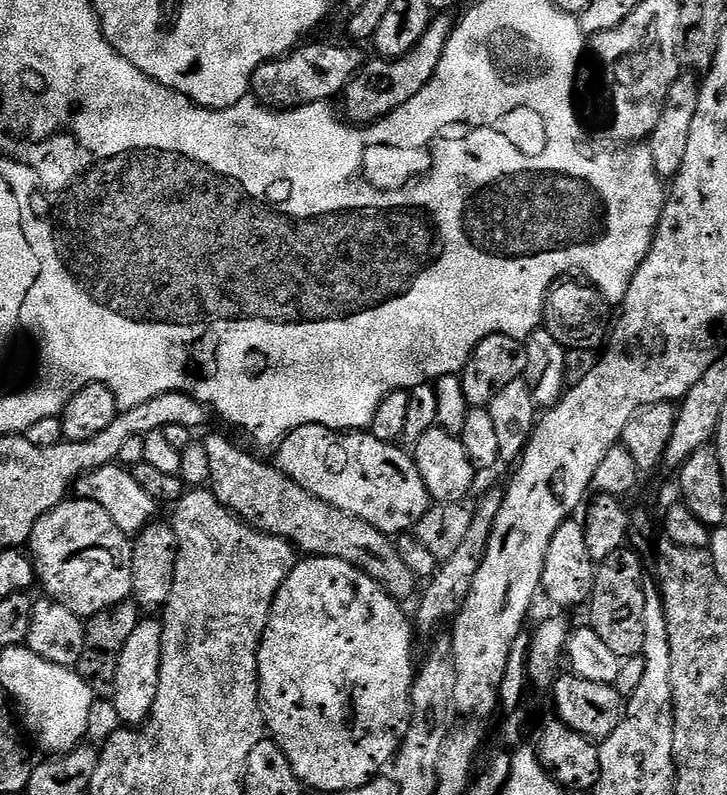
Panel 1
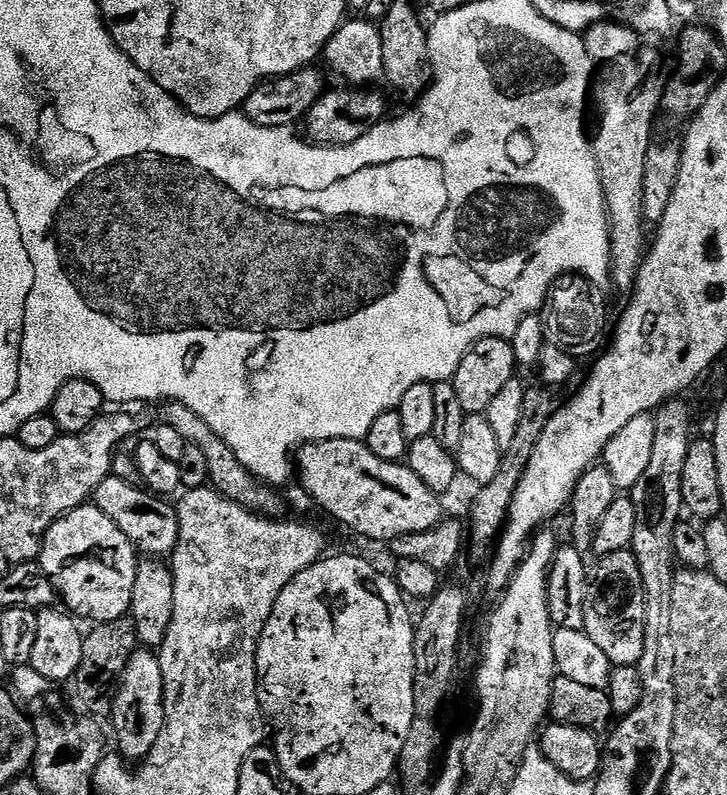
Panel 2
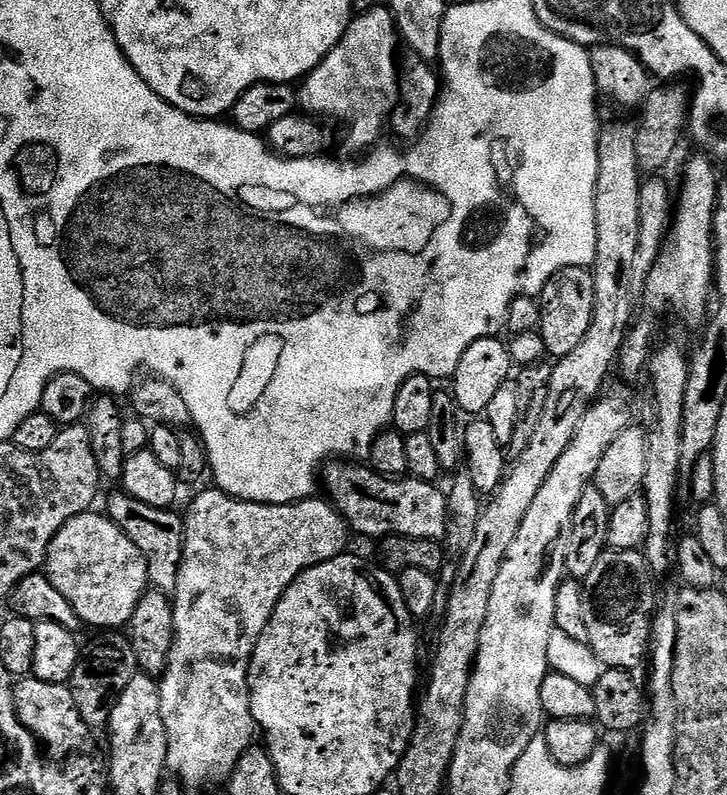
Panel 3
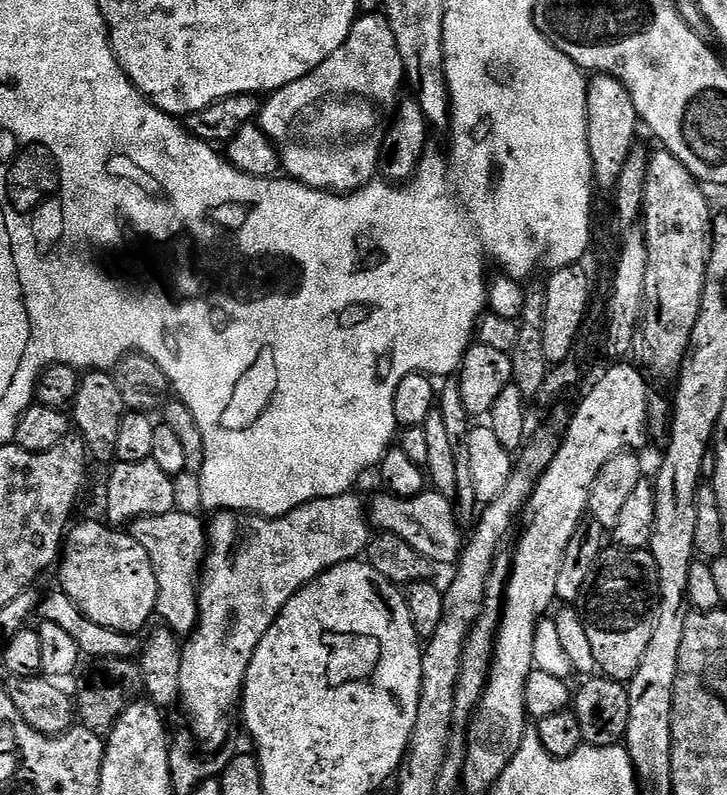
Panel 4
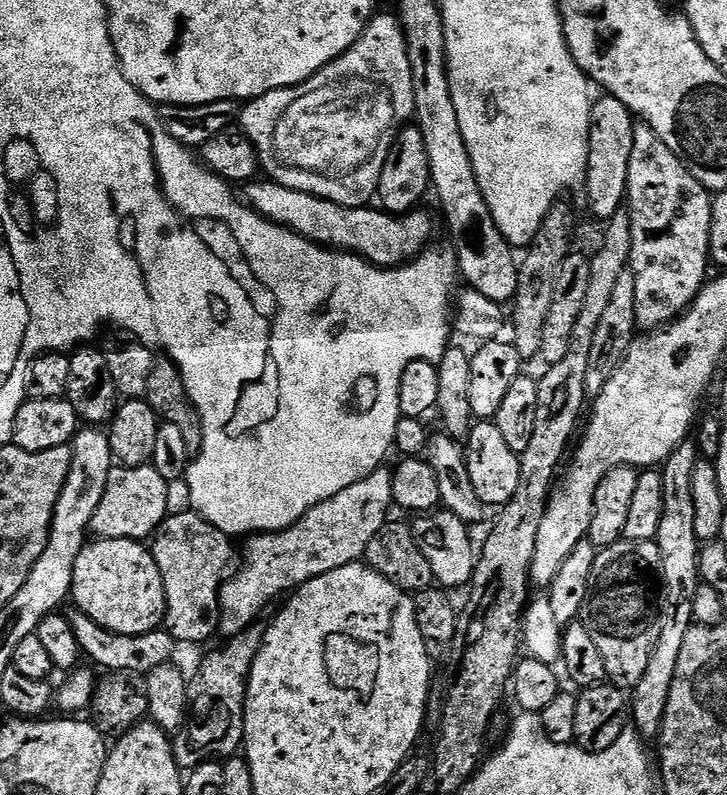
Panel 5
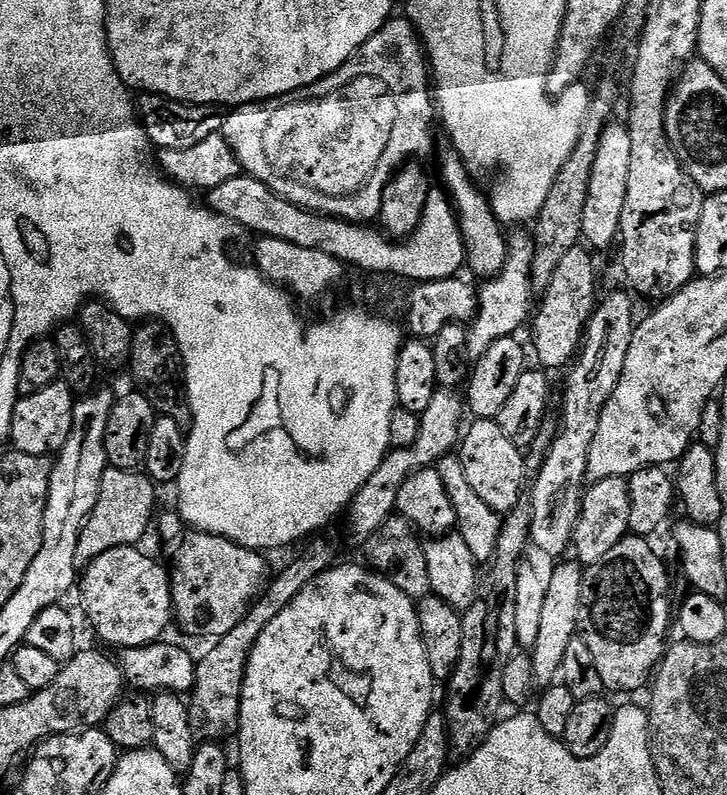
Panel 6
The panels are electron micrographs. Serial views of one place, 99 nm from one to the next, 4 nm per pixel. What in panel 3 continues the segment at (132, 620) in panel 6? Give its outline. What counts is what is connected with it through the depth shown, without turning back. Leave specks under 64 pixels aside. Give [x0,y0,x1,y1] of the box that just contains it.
[46,510,150,630]

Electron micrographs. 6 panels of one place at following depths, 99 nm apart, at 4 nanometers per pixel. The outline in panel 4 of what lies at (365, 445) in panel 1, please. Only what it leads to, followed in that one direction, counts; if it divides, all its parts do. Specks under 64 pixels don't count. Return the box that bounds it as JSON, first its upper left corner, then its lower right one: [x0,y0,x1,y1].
[366,490,462,566]

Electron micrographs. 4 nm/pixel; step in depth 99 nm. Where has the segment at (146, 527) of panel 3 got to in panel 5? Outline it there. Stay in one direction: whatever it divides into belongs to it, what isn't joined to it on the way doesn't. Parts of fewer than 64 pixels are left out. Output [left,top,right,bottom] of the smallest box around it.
[150,510,234,645]

